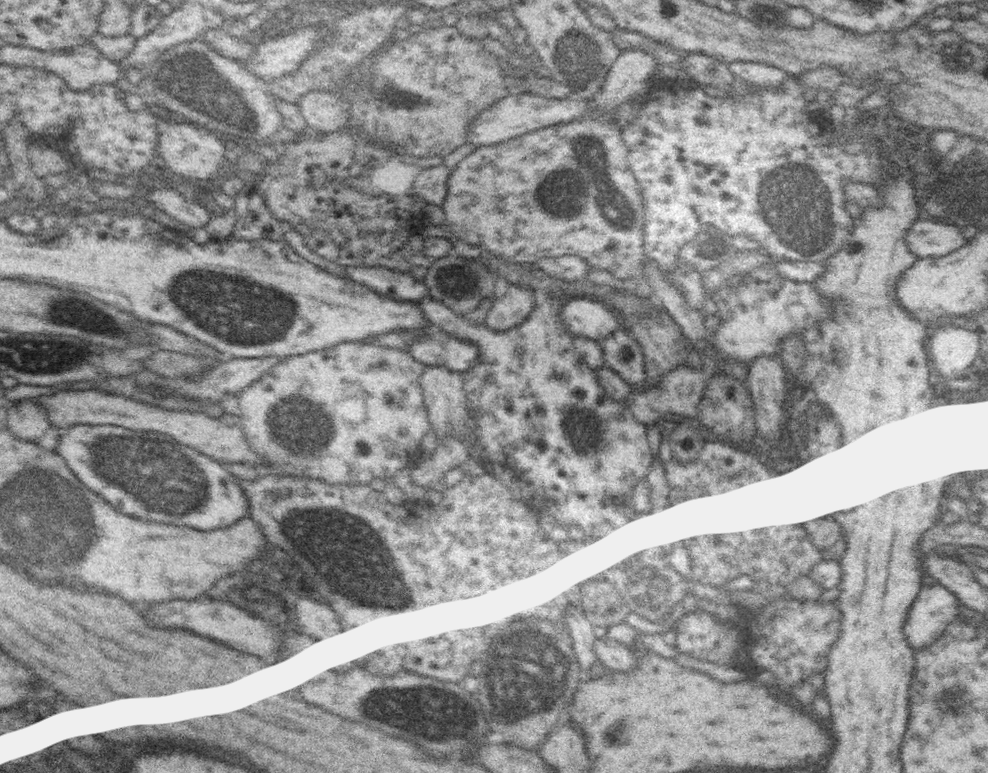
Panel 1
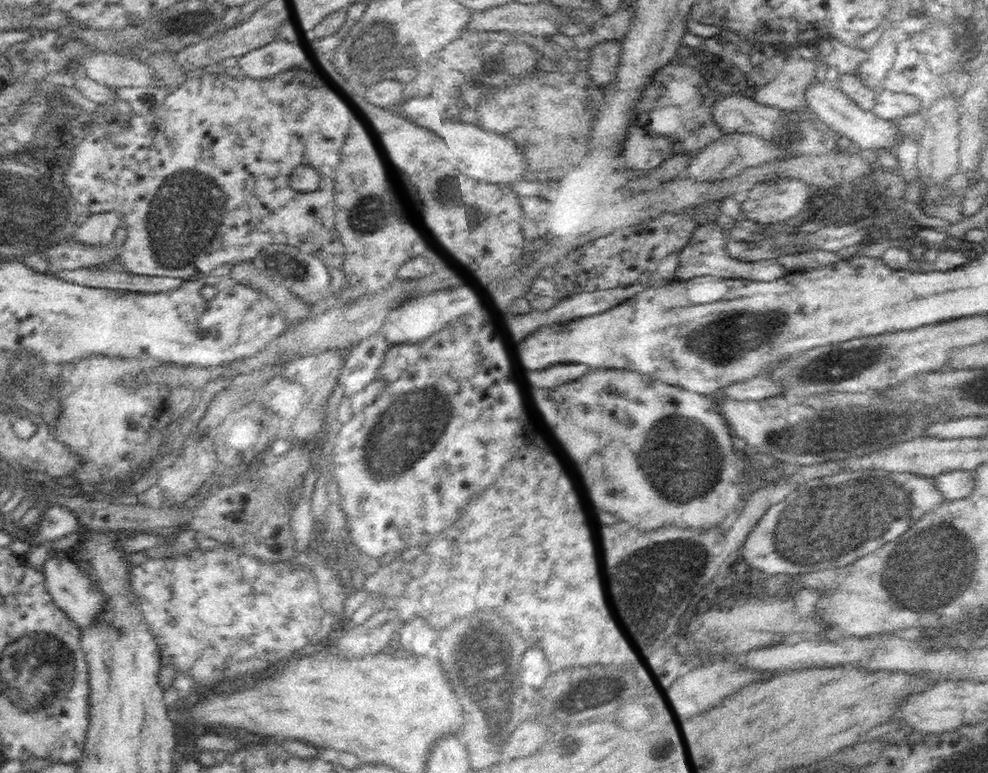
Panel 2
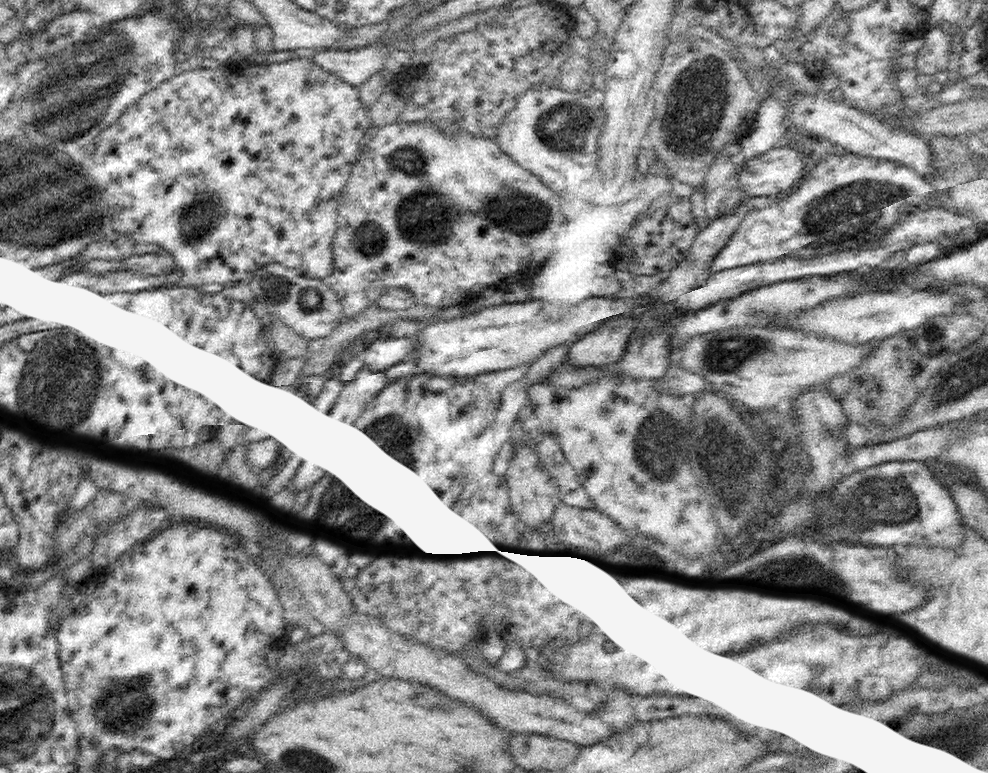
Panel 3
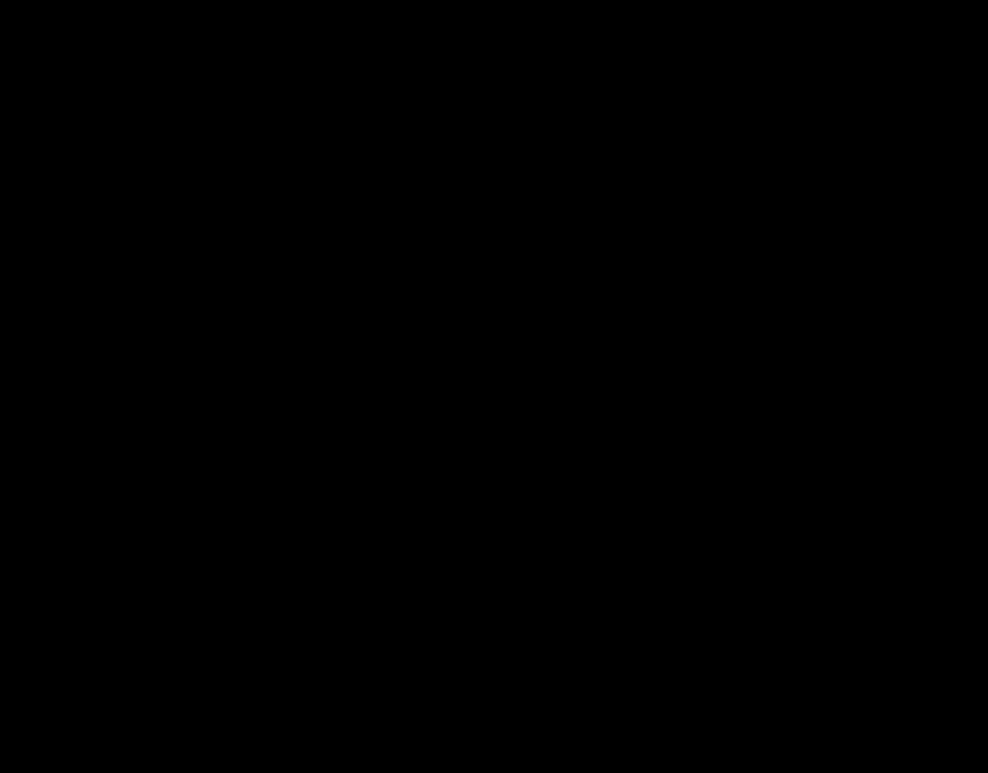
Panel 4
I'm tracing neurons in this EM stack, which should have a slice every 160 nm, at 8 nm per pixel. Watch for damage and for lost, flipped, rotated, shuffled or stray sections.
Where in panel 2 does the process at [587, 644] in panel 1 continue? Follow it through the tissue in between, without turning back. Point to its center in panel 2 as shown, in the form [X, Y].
[416, 640]

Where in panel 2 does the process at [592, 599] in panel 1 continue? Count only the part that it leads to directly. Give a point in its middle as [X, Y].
[386, 581]

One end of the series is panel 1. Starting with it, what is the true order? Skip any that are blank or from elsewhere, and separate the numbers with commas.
1, 2, 3

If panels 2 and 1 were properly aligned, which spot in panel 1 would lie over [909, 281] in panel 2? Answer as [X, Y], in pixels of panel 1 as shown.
[72, 245]

